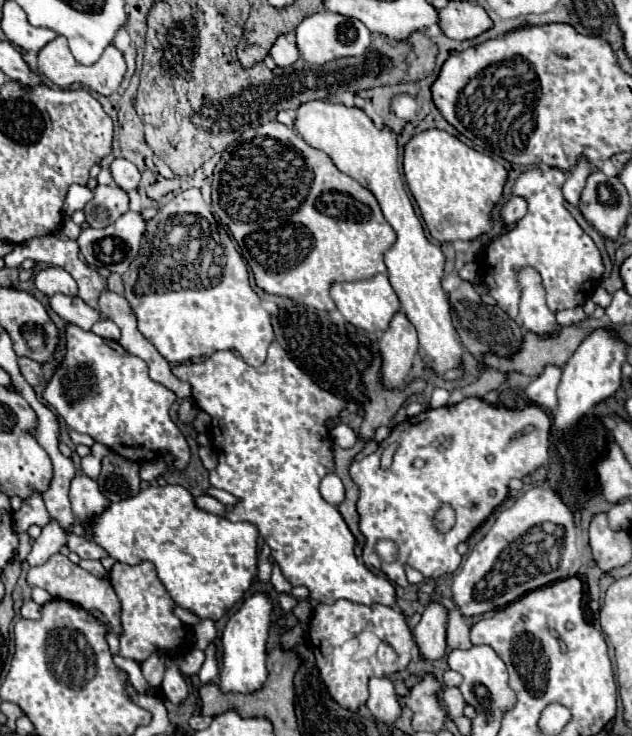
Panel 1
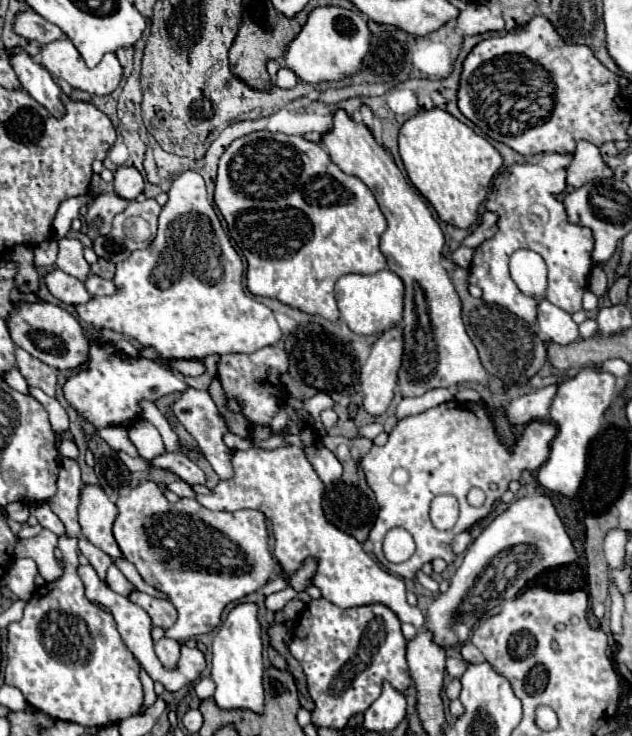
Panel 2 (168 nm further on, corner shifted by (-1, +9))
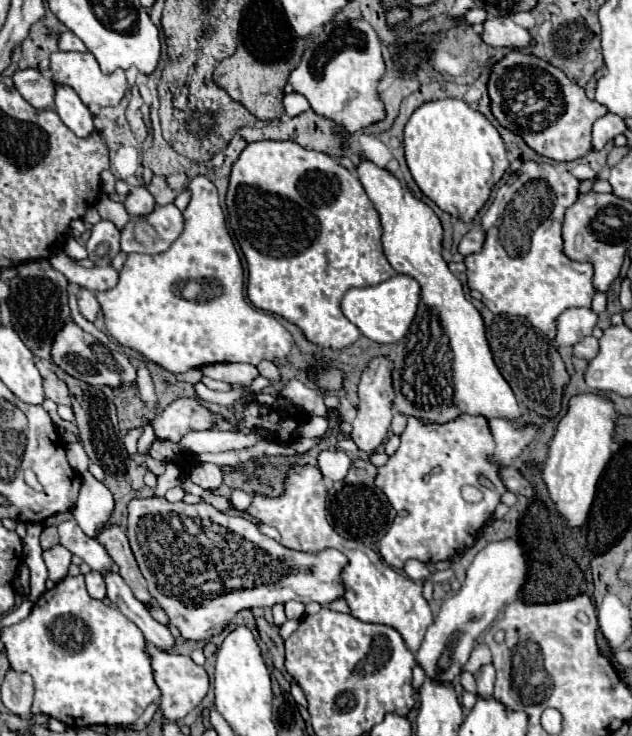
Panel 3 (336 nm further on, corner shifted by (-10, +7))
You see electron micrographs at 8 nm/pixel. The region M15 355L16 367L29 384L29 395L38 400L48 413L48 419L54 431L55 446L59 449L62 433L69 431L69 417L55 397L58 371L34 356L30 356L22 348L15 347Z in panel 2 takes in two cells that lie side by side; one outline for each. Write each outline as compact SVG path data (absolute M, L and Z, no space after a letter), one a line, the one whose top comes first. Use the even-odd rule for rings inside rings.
M15 347L16 367L24 376L26 383L43 390L47 396L55 397L57 389L57 369L51 368L34 356L30 356L26 350Z
M29 385L29 395L38 400L48 413L48 419L52 431L54 431L55 446L59 449L62 442L62 433L69 431L69 417L66 410L60 405L56 397L47 396L43 390L34 386Z

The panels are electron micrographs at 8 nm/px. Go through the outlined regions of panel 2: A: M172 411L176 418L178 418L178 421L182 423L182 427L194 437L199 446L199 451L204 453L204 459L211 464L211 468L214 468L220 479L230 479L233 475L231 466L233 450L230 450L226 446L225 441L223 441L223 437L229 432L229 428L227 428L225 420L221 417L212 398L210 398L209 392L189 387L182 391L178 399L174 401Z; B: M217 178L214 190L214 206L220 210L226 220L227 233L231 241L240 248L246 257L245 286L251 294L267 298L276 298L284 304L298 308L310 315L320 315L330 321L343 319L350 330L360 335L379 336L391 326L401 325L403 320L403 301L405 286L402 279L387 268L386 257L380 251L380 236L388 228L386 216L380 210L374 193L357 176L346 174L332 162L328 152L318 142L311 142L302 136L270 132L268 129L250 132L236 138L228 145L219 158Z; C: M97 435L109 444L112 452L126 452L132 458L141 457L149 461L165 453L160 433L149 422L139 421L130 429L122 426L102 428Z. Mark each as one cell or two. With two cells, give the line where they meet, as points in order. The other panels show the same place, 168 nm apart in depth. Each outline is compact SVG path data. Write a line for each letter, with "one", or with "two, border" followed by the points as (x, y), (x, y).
A: one
B: two, border (386, 266), (373, 273), (346, 273), (333, 285), (336, 307), (342, 317)
C: two, border (127, 429), (128, 439), (140, 456)

